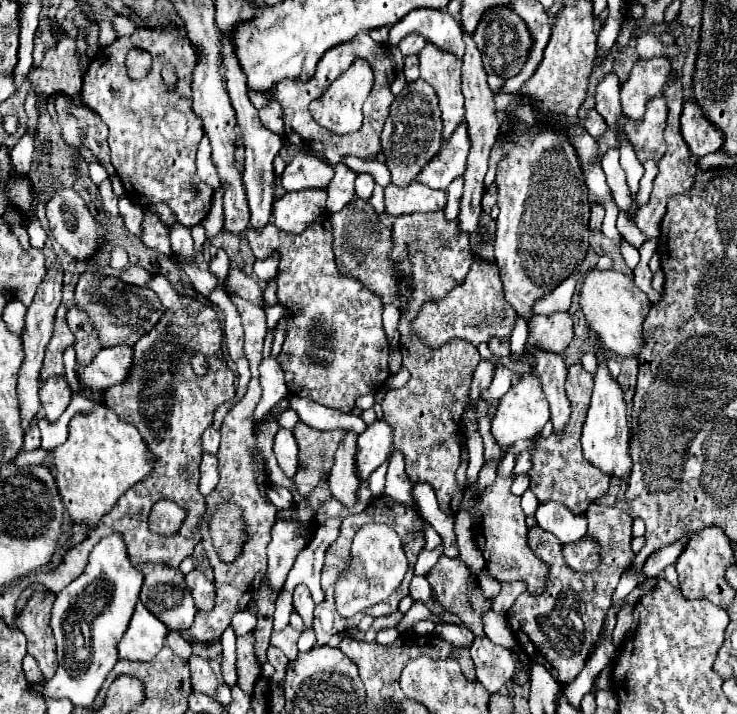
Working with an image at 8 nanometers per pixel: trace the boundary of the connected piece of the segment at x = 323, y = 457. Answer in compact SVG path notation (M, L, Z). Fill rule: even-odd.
M301 421L295 425L293 433L295 433L295 439L299 441L299 449L301 449L299 475L295 475L293 479L297 483L299 493L307 497L325 477L321 463L323 461L333 463L335 449L343 441L347 431L319 431L319 429L311 429L309 425L305 425Z

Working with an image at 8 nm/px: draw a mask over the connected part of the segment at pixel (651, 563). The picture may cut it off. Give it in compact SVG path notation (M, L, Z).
M679 539L679 541L675 541L673 545L655 551L655 553L647 559L647 563L645 563L645 567L643 567L643 575L645 575L647 579L659 577L661 571L663 571L667 565L673 565L673 563L677 561L679 553L683 551L683 545L685 545L685 539Z

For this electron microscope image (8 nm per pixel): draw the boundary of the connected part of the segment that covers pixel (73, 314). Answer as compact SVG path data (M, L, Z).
M71 307L67 313L67 323L69 329L75 335L75 351L77 351L77 363L89 363L95 353L99 353L101 345L99 345L99 337L89 321L89 317L83 315L83 311L79 311L77 307Z

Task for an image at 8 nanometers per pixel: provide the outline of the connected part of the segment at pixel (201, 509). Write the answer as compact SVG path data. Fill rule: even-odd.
M155 275L146 285L161 301L169 301L169 311L163 319L145 333L133 345L133 365L123 383L109 387L103 393L103 403L113 409L123 421L135 425L143 435L147 447L157 459L153 473L137 487L131 487L115 507L99 521L97 529L79 545L75 545L55 571L39 571L35 577L39 583L59 593L69 585L87 565L87 557L97 541L109 533L123 533L127 541L131 561L165 561L177 567L185 557L193 553L193 547L201 541L199 521L205 515L205 499L199 493L199 465L201 465L201 433L213 423L213 413L219 405L235 397L235 373L229 367L229 359L223 347L223 329L213 307L197 301L195 297L181 295L171 281L163 275ZM193 353L207 357L207 373L197 375L191 367ZM159 499L175 501L185 509L187 519L181 529L171 535L157 535L149 529L149 513Z

